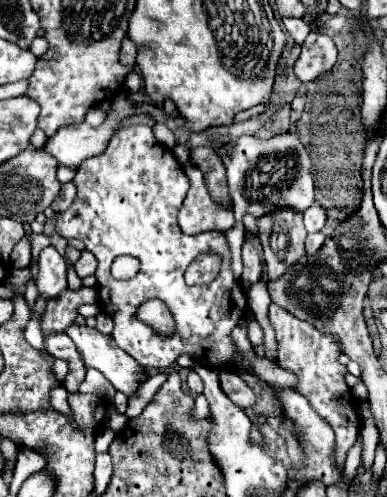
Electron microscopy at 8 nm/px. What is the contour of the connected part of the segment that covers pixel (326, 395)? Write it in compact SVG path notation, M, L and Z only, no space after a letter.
M270 304L270 320L272 320L272 326L276 328L276 340L278 340L278 366L284 368L284 370L290 370L296 378L298 378L298 384L294 386L294 392L302 394L304 398L308 398L310 406L332 426L334 434L336 434L336 442L334 442L334 462L336 466L344 468L344 462L346 462L346 456L348 456L348 450L356 444L356 438L360 434L360 414L358 414L358 402L350 390L350 386L346 384L346 366L342 366L338 362L338 356L342 352L340 348L340 342L334 334L326 334L326 332L320 332L316 330L316 326L312 326L310 322L302 322L300 318L292 316L288 310L276 306L276 304Z

